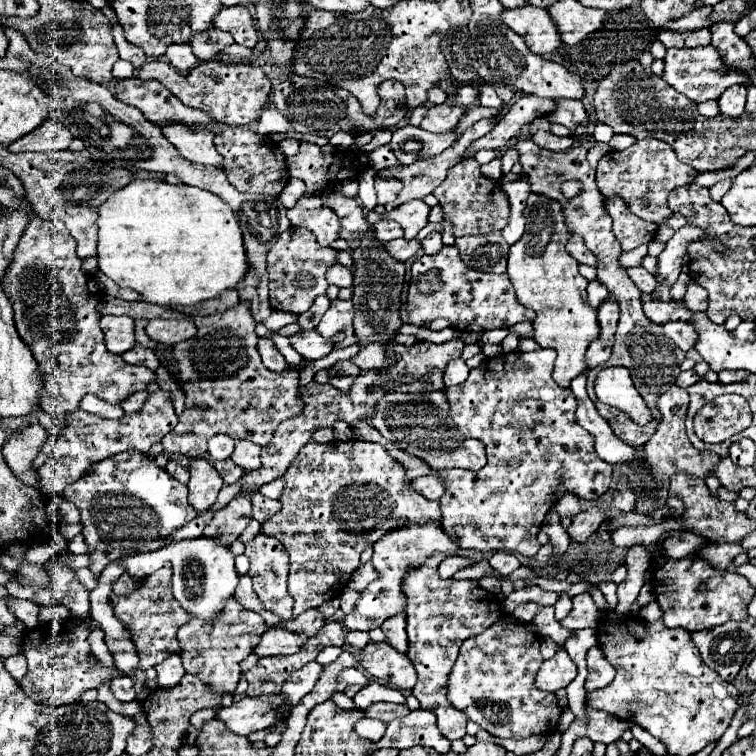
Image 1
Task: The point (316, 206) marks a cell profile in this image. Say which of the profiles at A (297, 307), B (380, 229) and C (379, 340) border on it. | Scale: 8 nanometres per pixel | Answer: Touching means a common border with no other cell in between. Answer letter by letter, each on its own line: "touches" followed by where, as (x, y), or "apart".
A: touches (313, 234)
B: apart
C: touches (335, 214)

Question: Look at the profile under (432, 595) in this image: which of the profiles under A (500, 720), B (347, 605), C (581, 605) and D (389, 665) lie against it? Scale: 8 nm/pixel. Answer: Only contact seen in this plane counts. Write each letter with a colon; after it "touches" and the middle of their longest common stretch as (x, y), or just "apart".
A: touches (453, 667)
B: apart
C: apart
D: touches (414, 669)

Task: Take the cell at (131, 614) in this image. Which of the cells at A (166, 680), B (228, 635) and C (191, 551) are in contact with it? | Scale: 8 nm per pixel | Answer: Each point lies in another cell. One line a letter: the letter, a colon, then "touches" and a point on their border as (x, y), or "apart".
A: touches (167, 658)
B: touches (177, 637)
C: touches (173, 593)

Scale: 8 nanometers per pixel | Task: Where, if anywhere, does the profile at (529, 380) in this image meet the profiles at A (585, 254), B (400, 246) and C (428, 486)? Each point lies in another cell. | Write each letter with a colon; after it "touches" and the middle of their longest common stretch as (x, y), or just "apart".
A: apart
B: apart
C: touches (445, 485)

